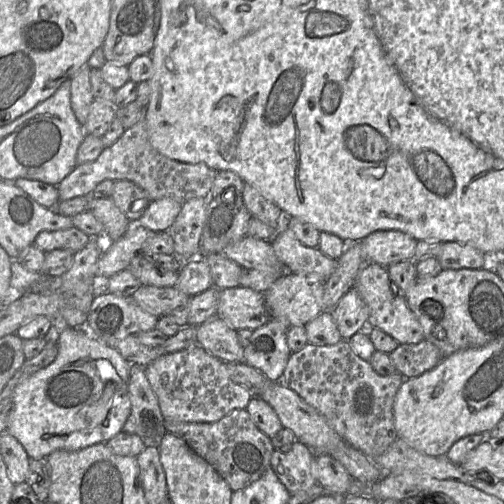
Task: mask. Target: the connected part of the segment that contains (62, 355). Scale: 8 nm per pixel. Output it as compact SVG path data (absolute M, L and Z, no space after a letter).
M61 326L56 359L33 373L14 390L7 432L24 447L31 459L47 458L57 450L78 451L108 440L123 431L131 414L128 392L131 363L113 347L94 338L86 328Z

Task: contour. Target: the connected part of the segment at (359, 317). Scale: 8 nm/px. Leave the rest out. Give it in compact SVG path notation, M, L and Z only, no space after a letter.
M352 287L332 309L332 316L342 339L349 340L368 325L369 308Z

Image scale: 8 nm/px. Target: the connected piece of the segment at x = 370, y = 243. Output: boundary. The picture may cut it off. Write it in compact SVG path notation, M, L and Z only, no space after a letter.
M382 230L361 241L361 256L365 263L384 267L404 260L414 260L417 240L398 230Z

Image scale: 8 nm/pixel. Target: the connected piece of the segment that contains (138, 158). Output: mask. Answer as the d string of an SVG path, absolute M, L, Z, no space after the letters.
M143 116L135 125L126 129L113 145L104 148L97 159L91 162L77 164L72 172L56 186L59 194L59 201L63 201L80 196L92 197L91 194L94 188L104 180L113 180L114 182L128 180L143 189L147 193L150 201L168 197L180 203L184 203L192 198L209 198L216 173L217 171L209 168L203 163L183 163L158 153L149 142L145 117Z

